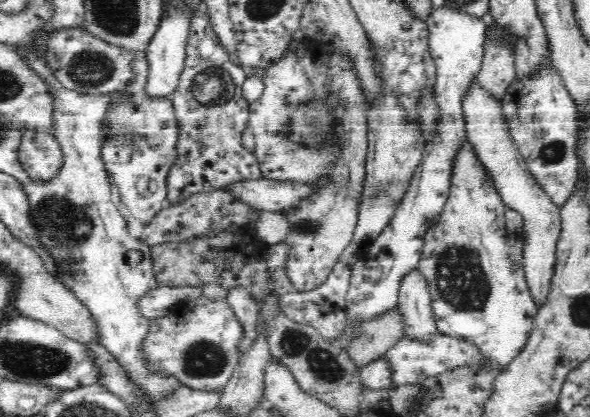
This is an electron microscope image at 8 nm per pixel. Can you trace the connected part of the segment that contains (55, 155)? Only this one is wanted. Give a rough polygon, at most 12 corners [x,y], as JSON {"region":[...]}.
{"region":[[20,126],[18,158],[50,178],[63,150],[52,132]]}

